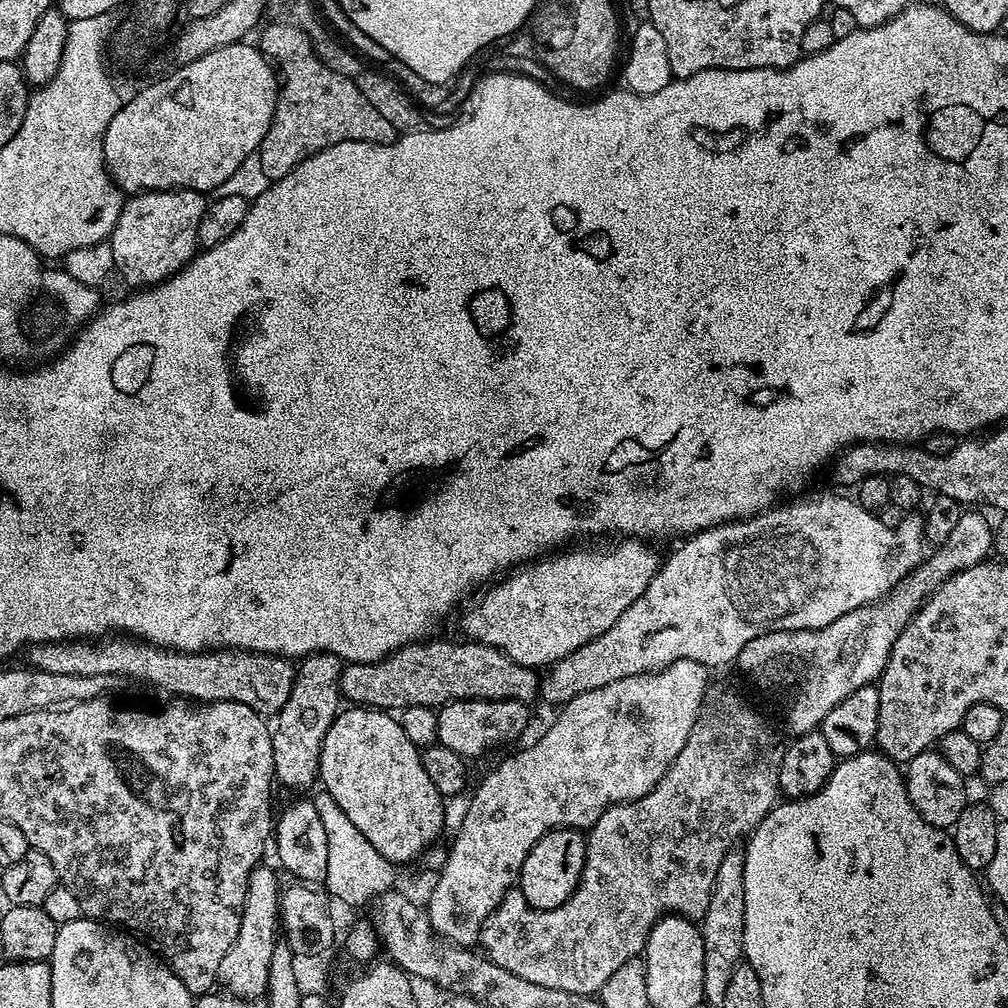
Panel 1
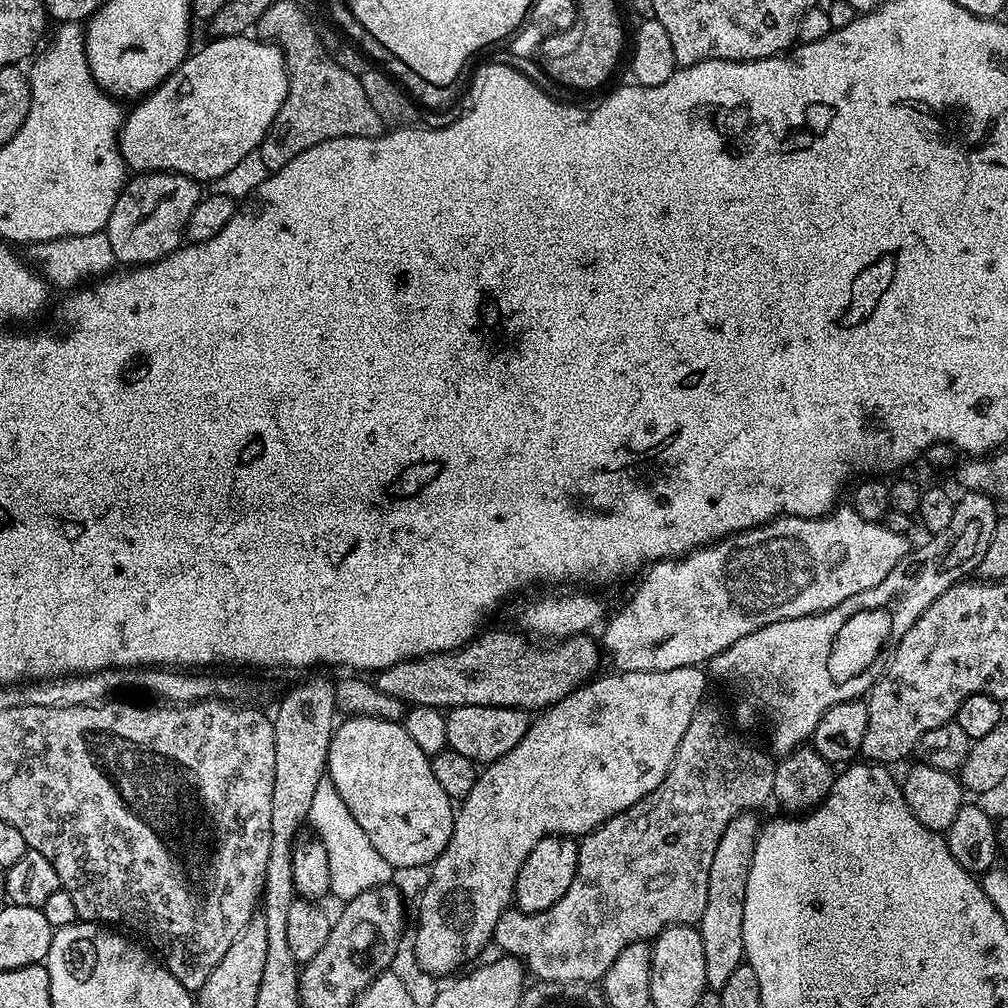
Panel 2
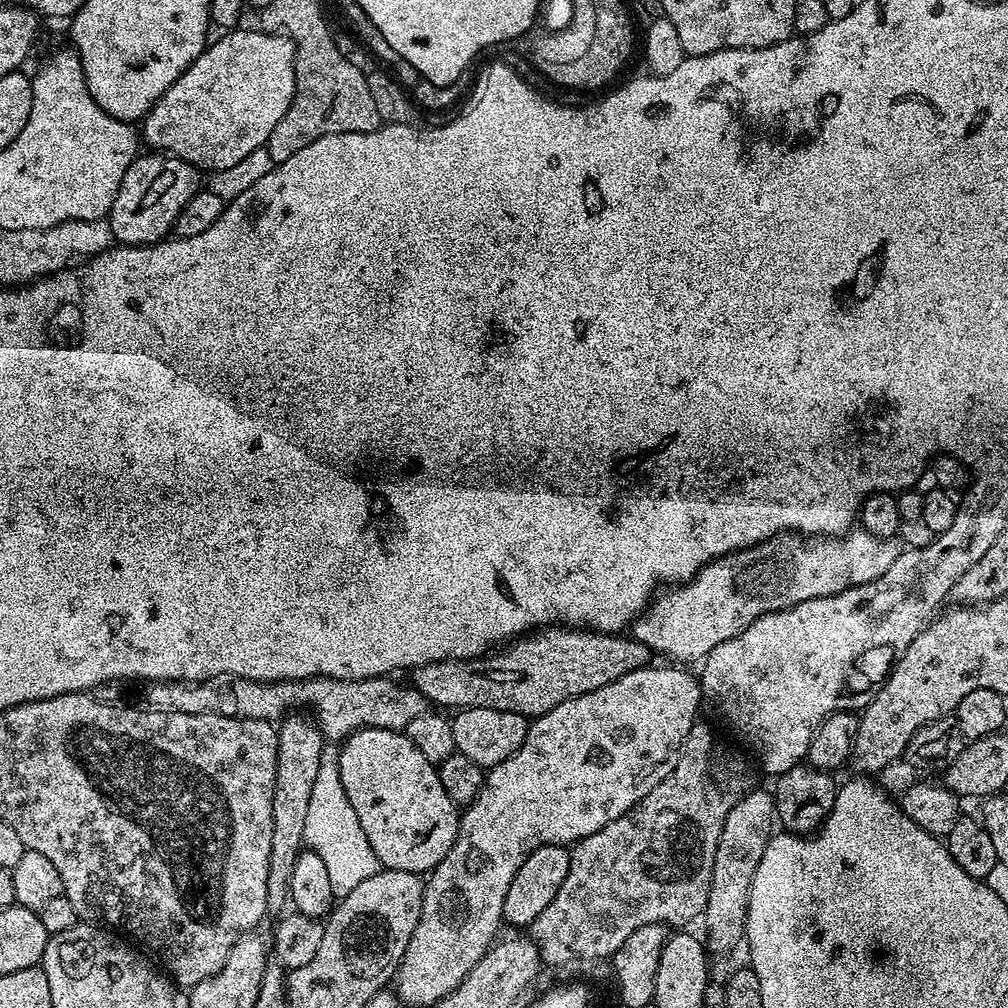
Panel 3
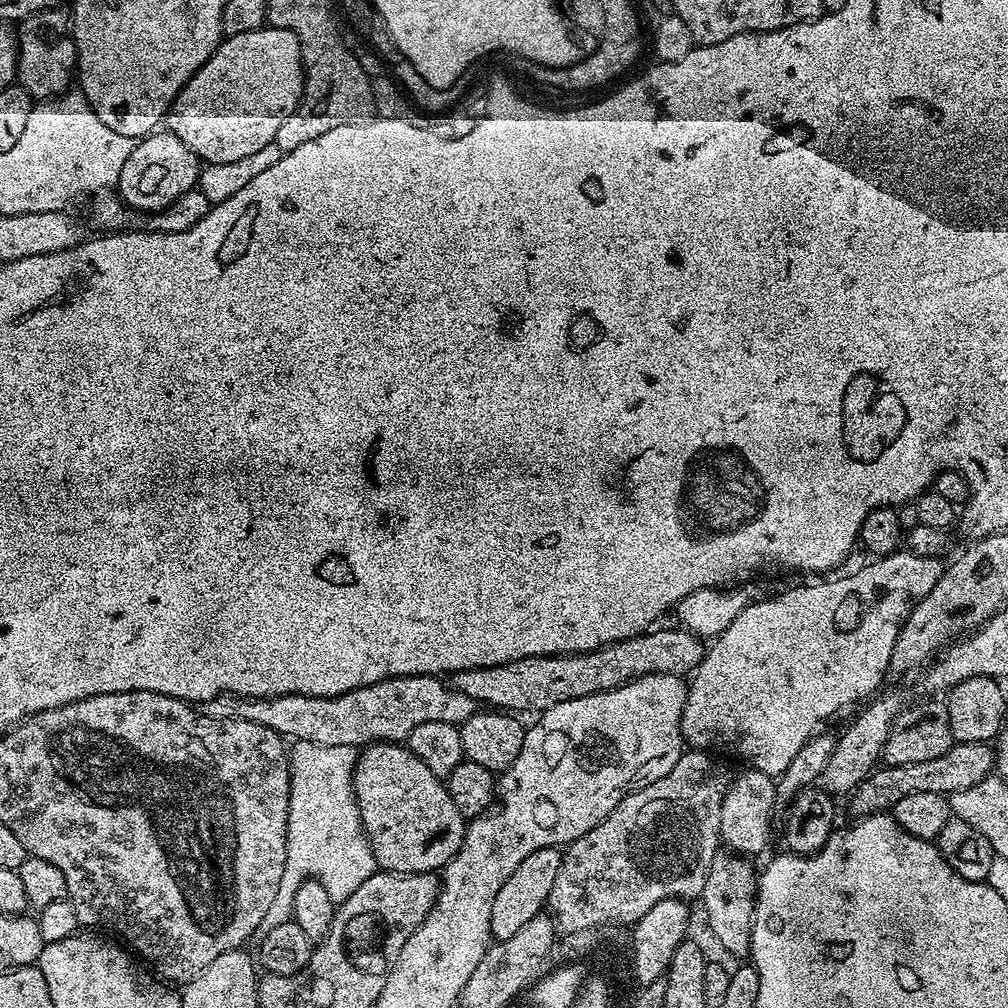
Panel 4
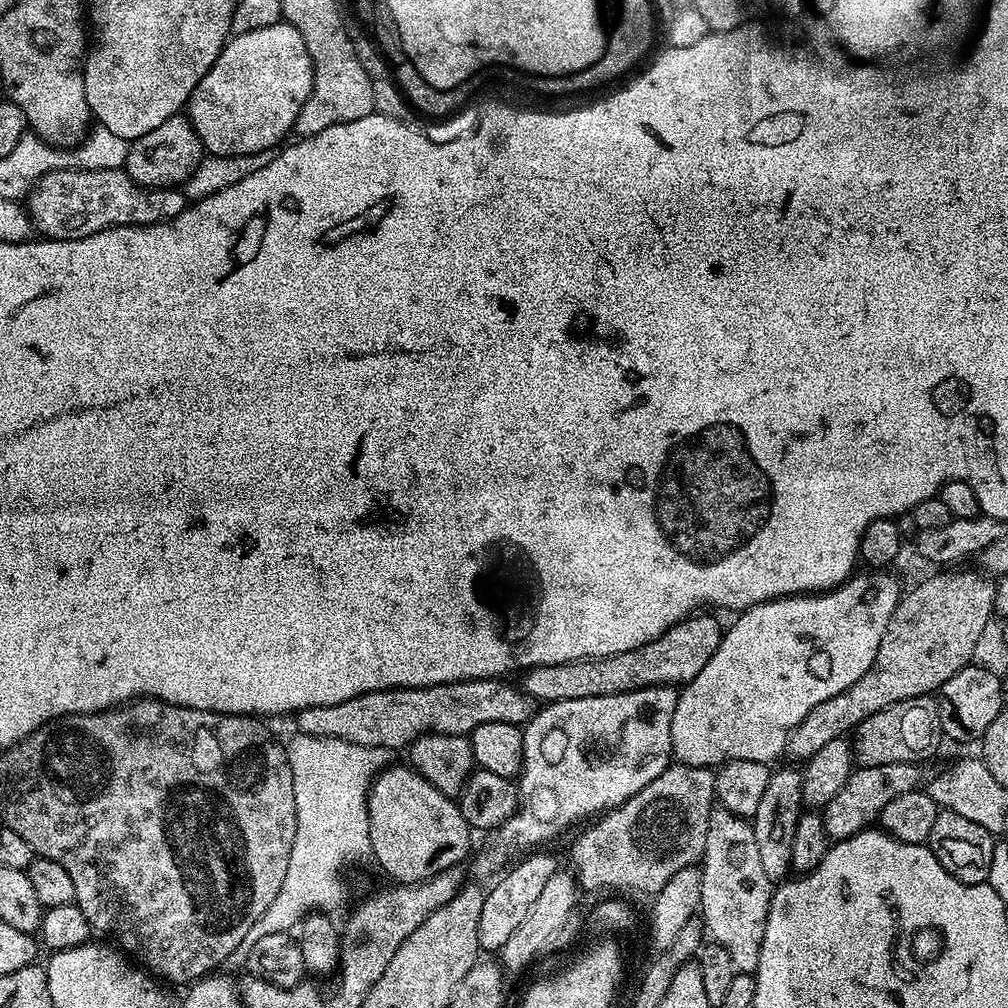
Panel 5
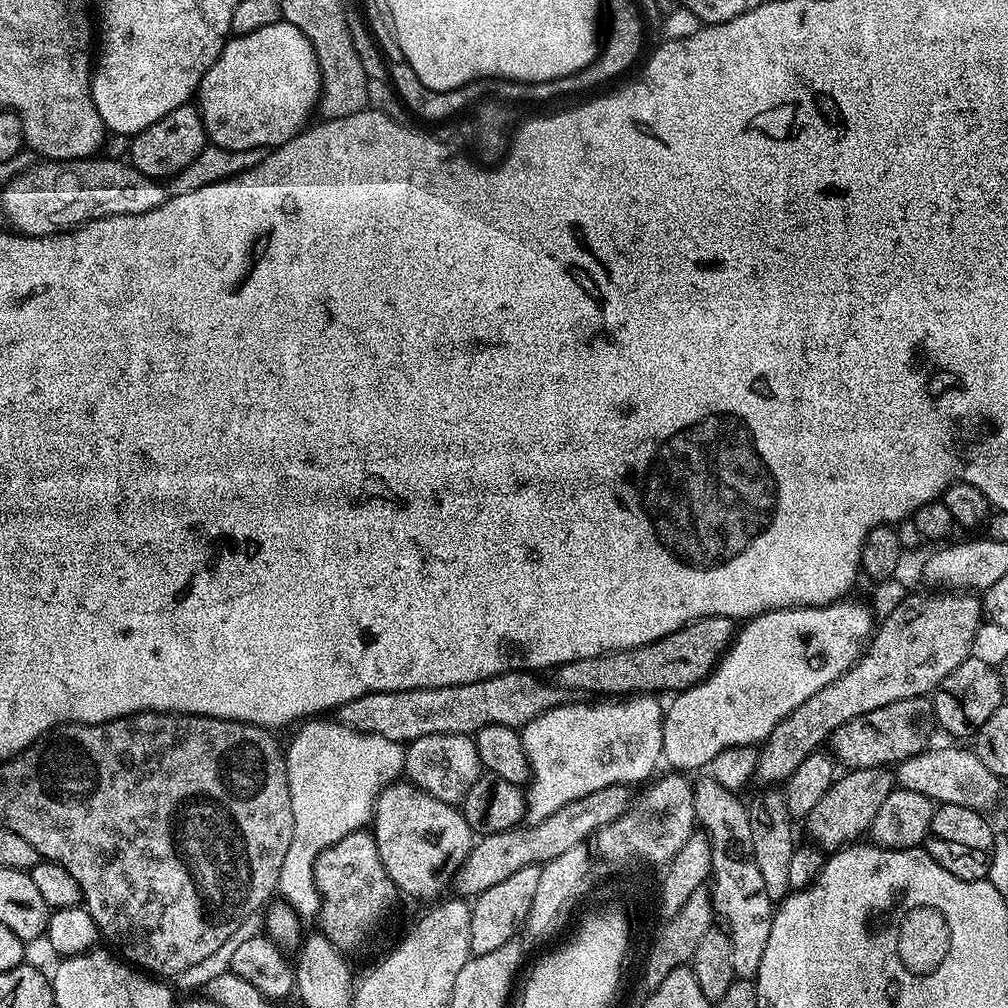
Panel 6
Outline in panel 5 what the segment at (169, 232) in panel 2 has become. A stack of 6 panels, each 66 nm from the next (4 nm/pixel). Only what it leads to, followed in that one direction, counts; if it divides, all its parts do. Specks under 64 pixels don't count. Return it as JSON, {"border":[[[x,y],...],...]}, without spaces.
{"border":[[[177,114],[166,118],[166,122],[150,130],[150,134],[142,134],[142,138],[129,143],[128,157],[123,169],[134,183],[143,188],[175,188],[190,178],[190,174],[205,155],[204,144],[198,138],[192,121],[187,115]]]}

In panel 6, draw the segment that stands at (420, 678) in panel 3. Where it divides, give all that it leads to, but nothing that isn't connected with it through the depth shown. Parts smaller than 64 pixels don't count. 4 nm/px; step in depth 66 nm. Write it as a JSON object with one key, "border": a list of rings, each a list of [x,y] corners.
{"border":[[[704,616],[701,620],[695,620],[692,624],[666,634],[649,644],[627,648],[621,652],[608,652],[605,656],[595,656],[593,660],[575,660],[569,664],[561,664],[555,669],[554,680],[559,687],[567,688],[572,694],[580,691],[606,692],[604,694],[608,696],[661,694],[660,692],[668,691],[668,693],[677,694],[695,686],[712,672],[725,649],[732,643],[733,637],[734,624],[727,616]]]}

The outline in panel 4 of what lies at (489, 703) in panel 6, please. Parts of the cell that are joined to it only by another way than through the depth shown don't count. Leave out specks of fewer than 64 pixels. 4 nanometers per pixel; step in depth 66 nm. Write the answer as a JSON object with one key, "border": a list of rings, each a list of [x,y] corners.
{"border":[[[395,676],[337,696],[267,696],[249,698],[225,694],[203,701],[204,715],[219,720],[258,722],[293,741],[309,740],[322,746],[350,746],[357,750],[373,742],[404,742],[422,722],[462,725],[478,711],[478,702],[434,676]]]}

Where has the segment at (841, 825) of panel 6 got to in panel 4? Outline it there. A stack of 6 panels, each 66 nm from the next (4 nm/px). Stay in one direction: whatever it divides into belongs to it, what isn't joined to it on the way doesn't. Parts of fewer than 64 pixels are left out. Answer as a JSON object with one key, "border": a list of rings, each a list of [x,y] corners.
{"border":[[[953,743],[942,758],[930,758],[930,762],[914,762],[903,766],[880,766],[855,789],[851,797],[852,808],[857,817],[870,816],[874,812],[891,810],[906,794],[929,792],[930,794],[951,794],[966,790],[982,778],[986,778],[994,768],[994,748],[991,743],[961,744]]]}

